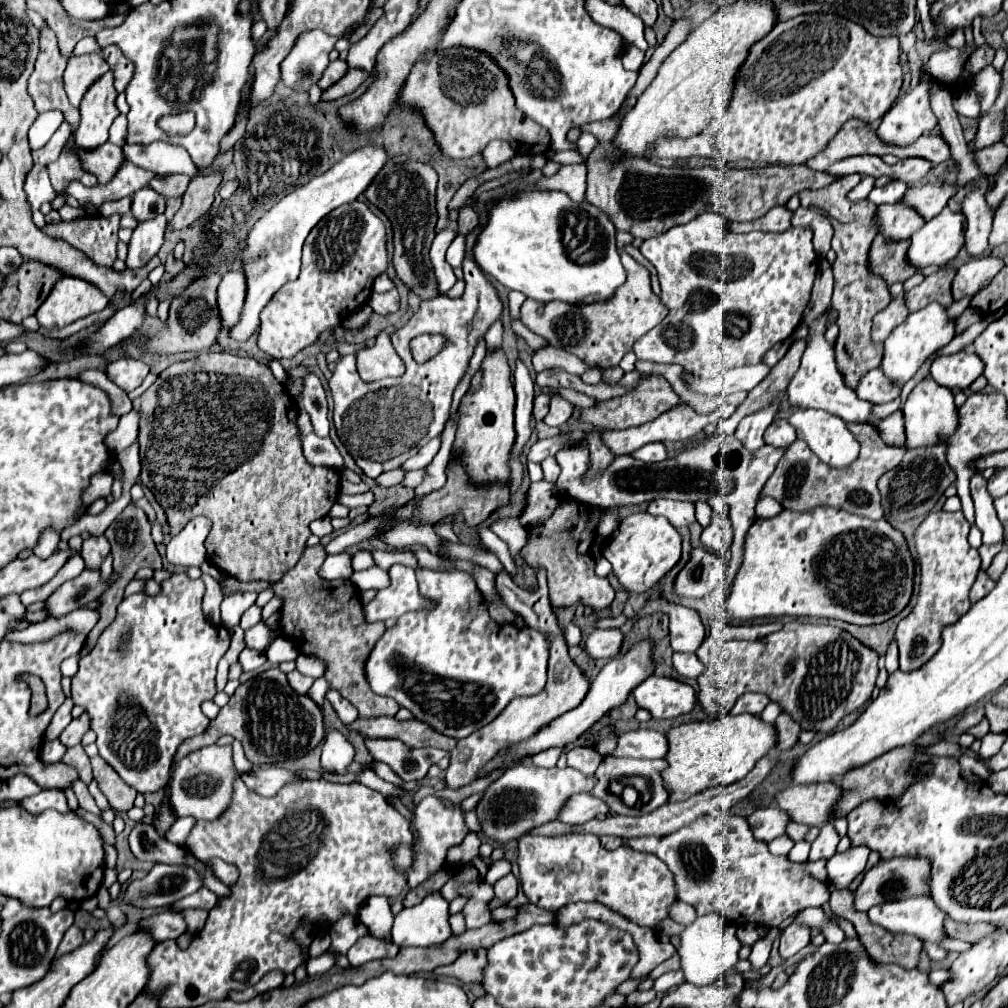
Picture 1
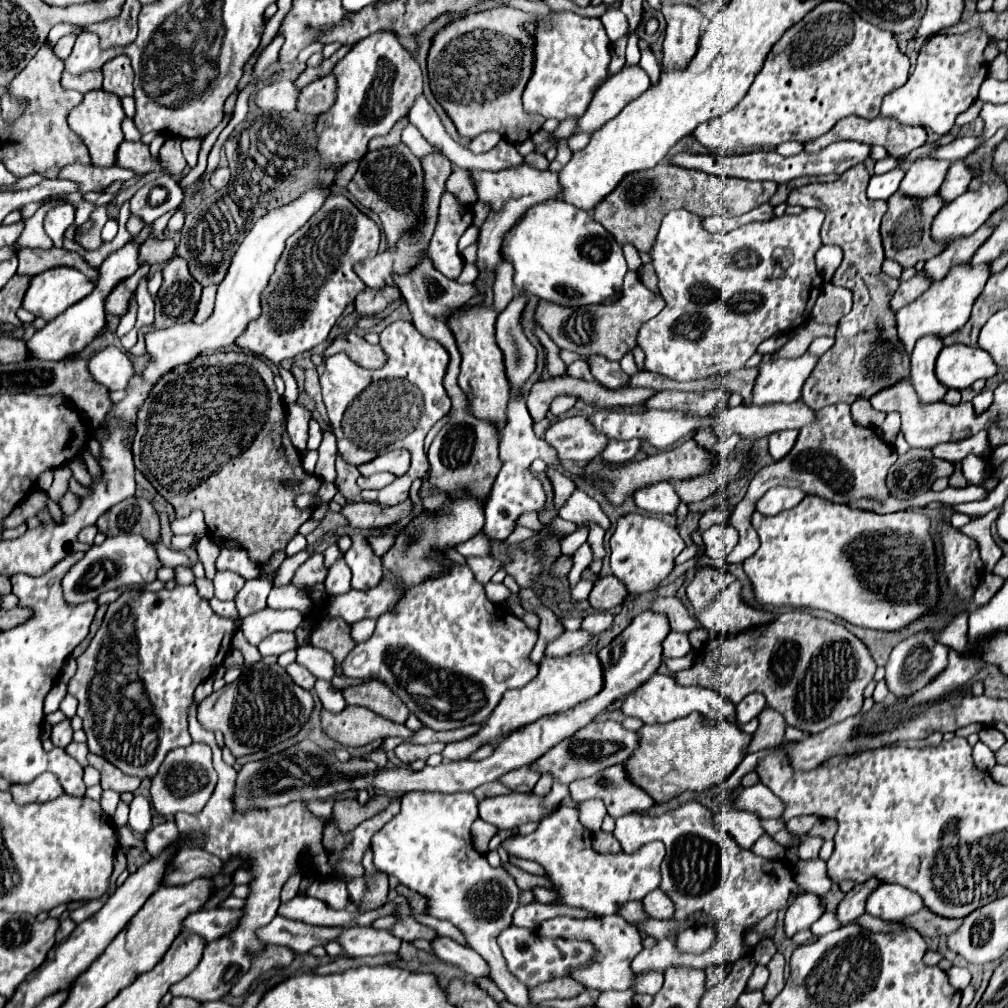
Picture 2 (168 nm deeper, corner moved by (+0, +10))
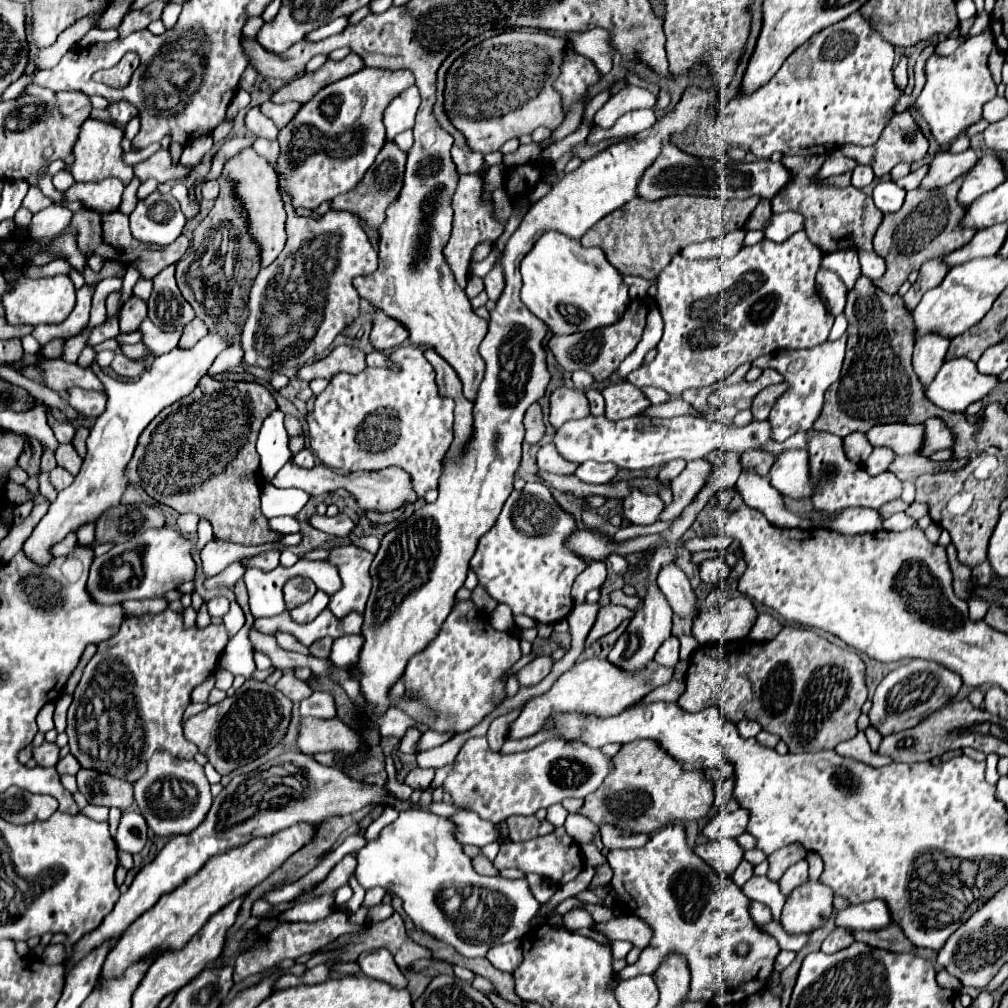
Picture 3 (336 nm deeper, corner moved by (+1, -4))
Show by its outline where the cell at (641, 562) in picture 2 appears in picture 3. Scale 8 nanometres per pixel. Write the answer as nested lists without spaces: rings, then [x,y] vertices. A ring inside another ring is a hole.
[[[665,566],[657,576],[657,584],[675,616],[679,616],[681,620],[693,620],[699,614],[699,600],[679,566]]]

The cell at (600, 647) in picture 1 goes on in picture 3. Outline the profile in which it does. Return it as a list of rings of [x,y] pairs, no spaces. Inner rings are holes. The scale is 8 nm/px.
[[[549,656],[535,658],[533,662],[529,662],[525,668],[517,672],[517,680],[521,686],[535,686],[551,672],[551,666],[553,666],[553,660]]]

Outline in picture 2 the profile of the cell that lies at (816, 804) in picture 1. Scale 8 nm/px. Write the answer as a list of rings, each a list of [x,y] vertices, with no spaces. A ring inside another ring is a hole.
[[[756,784],[740,790],[734,800],[734,808],[756,812],[762,818],[780,818],[780,812],[784,812],[784,802],[768,786]]]

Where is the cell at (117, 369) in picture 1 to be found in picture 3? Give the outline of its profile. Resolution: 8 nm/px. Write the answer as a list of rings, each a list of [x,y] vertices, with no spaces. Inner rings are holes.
[[[71,388],[71,390],[67,390],[67,402],[71,408],[75,408],[83,416],[91,418],[91,416],[103,414],[103,408],[107,404],[107,396],[103,392],[95,392],[95,390]]]

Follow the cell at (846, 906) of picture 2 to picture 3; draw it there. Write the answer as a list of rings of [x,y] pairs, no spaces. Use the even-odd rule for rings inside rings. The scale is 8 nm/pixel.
[[[835,928],[835,930],[825,938],[825,942],[823,942],[823,946],[821,946],[821,952],[833,954],[833,952],[837,952],[837,950],[841,950],[841,948],[851,946],[853,942],[855,942],[853,936],[851,936],[845,928]]]

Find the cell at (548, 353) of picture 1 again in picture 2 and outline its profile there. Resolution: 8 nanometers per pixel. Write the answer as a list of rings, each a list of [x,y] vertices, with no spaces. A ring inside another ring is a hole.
[[[588,356],[592,376],[606,388],[622,388],[628,384],[628,374],[622,372],[620,362],[604,360],[604,356]]]

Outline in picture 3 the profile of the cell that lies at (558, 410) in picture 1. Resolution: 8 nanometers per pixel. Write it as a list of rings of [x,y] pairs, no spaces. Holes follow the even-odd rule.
[[[557,388],[551,394],[549,420],[555,428],[561,428],[567,420],[587,418],[587,416],[589,416],[589,402],[585,392],[575,388]]]

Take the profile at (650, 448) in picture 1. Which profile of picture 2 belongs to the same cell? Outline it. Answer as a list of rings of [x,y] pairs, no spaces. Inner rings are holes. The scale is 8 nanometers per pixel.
[[[612,440],[604,452],[600,454],[600,458],[612,462],[612,464],[620,464],[620,462],[628,462],[632,460],[638,452],[640,452],[642,444],[640,440]]]

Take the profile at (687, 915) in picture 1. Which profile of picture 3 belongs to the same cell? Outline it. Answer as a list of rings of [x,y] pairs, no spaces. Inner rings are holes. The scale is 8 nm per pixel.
[[[625,914],[601,924],[593,922],[589,928],[603,934],[609,940],[629,940],[639,950],[643,950],[651,940],[651,928],[633,914]]]

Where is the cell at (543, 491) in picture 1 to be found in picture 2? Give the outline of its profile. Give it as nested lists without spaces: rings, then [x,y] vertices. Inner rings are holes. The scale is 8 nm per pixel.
[[[548,470],[548,480],[552,482],[552,490],[554,490],[554,508],[558,510],[568,496],[576,490],[574,482],[570,478],[566,478],[564,474],[560,474],[558,470]]]

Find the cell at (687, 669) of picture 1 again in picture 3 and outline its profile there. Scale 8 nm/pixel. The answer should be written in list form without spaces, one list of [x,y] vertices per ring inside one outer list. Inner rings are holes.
[[[675,636],[667,638],[655,654],[655,662],[661,666],[675,666],[679,660],[679,640]]]

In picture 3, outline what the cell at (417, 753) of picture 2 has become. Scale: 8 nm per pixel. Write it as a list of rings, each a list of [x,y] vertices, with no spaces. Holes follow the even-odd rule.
[[[413,768],[407,774],[405,784],[411,786],[413,790],[427,790],[429,784],[431,784],[431,780],[433,780],[433,774],[435,774],[433,768],[425,768],[425,770],[423,768]]]

